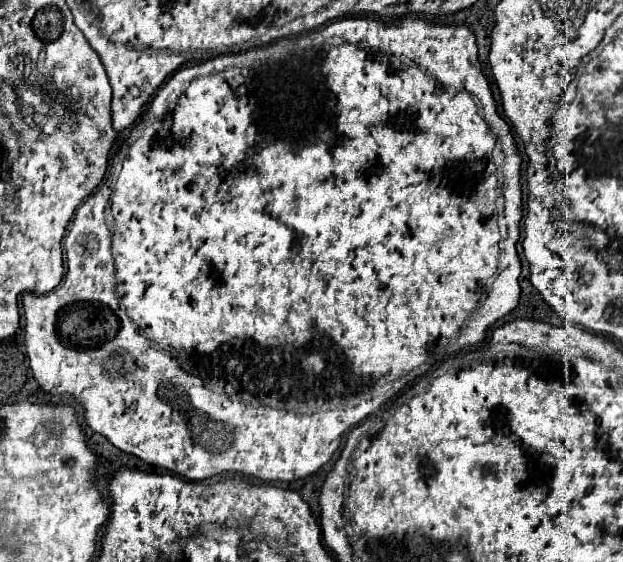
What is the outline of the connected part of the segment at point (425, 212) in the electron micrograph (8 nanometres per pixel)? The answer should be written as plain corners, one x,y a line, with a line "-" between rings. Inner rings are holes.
362,16
362,18
342,18
342,20
336,20
336,22
330,22
330,24
326,24
326,26
322,26
322,28
320,28
320,29
319,29
319,30
316,30
316,31
311,31
311,32
308,32
308,33
304,33
304,34
302,34
302,36
296,36
296,38
294,38
294,36
292,36
292,38
282,38
282,40
278,40
278,42
274,42
274,44
270,44
270,46
265,46
265,47
266,47
266,48
261,48
261,47
255,47
255,48
252,48
252,49
249,49
249,50
247,50
247,51
244,51
244,52
242,52
242,54
232,54
232,56
218,56
218,58
213,58
213,59
209,59
209,60
206,60
206,61
204,61
204,62
198,62
198,63
194,63
194,64
192,64
192,65
188,65
188,66
184,66
184,67
182,67
182,68
180,68
180,69
179,69
179,70
177,70
177,71
176,71
176,72
175,72
175,73
174,73
174,74
173,74
173,75
172,75
172,78
170,78
170,80
168,80
168,82
166,82
166,84
164,84
164,86
162,86
162,88
160,88
160,90
158,90
158,94
156,94
156,96
154,96
154,100
152,100
152,104
150,104
150,106
148,106
148,110
146,110
146,112
144,112
144,114
142,114
142,115
141,115
141,116
140,116
140,117
139,117
139,118
138,118
138,119
139,119
139,120
137,120
137,124
135,124
135,125
134,125
134,126
133,126
133,127
134,127
134,128
133,128
133,129
132,129
132,130
131,130
131,134
130,134
130,136
129,136
129,137
128,137
128,138
127,138
127,139
126,139
126,140
125,140
125,141
124,141
124,142
122,142
122,144
121,144
121,146
120,146
120,148
119,148
119,149
118,149
118,152
117,152
117,153
115,153
115,154
114,154
114,156
113,156
113,157
112,157
112,160
111,160
111,168
110,168
110,174
109,174
109,176
108,176
108,177
107,177
107,178
106,178
106,179
105,179
105,180
104,180
104,181
103,181
103,182
102,182
102,183
104,183
104,184
102,184
102,186
100,186
100,188
98,188
98,190
96,190
96,192
94,192
94,194
92,194
92,196
90,196
90,198
88,198
88,200
86,200
86,202
84,202
84,204
82,204
82,206
80,206
80,208
78,208
78,212
76,212
76,216
74,216
74,222
72,222
72,228
70,228
70,232
68,232
68,234
66,234
66,240
64,240
64,246
66,246
66,262
68,262
68,270
66,270
66,278
64,278
64,282
62,282
62,284
60,284
60,286
58,286
58,288
54,288
54,290
52,290
52,292
48,292
48,294
42,294
42,296
38,296
38,294
24,294
24,314
26,314
26,328
24,328
24,332
26,332
26,352
28,352
28,358
30,358
30,368
32,368
32,372
34,372
34,378
36,378
36,380
38,380
38,384
40,384
40,386
42,386
42,390
44,390
44,392
52,392
52,394
72,394
72,396
74,396
74,398
76,398
76,400
78,400
78,402
80,402
80,404
82,404
82,406
84,406
84,410
86,410
86,414
84,414
84,416
86,416
86,422
88,422
88,426
90,426
90,428
92,428
92,430
94,430
94,432
98,432
98,434
102,434
102,436
106,436
106,438
108,438
108,440
110,440
110,442
112,442
112,444
114,444
114,446
116,446
116,448
120,448
120,450
124,450
124,452
128,452
128,454
134,454
134,456
138,456
138,458
142,458
142,460
144,460
144,462
148,462
148,464
152,464
152,466
160,466
160,468
166,468
166,470
170,470
170,472
174,472
174,474
178,474
178,476
184,476
184,478
188,478
188,480
204,480
204,478
212,478
212,476
218,476
218,474
238,474
238,476
252,476
252,478
258,478
258,480
264,480
264,482
272,482
272,480
282,480
282,482
292,482
292,480
298,480
298,478
304,478
304,476
310,476
310,474
314,474
314,472
316,472
316,470
318,470
318,468
322,468
322,466
324,466
324,464
326,464
326,462
328,462
328,460
330,460
330,458
332,458
332,454
334,454
334,450
336,450
336,448
338,448
338,446
340,446
340,438
342,438
342,434
344,434
344,432
346,432
346,430
348,430
348,428
352,428
352,426
356,426
356,424
358,424
358,422
360,422
360,420
364,420
364,418
366,418
366,416
368,416
368,414
372,414
372,412
376,412
376,410
379,410
379,409
381,409
381,408
382,408
382,407
383,407
383,406
384,406
384,405
386,405
386,404
387,404
387,403
389,403
389,402
390,402
390,401
391,401
391,400
392,400
392,399
393,399
393,398
394,398
394,397
396,397
396,396
397,396
397,395
398,395
398,394
399,394
399,393
400,393
400,392
401,392
401,391
403,391
403,390
404,390
404,389
405,389
405,388
406,388
406,387
407,387
407,386
409,386
409,385
410,385
410,384
412,384
412,383
413,383
413,382
415,382
415,381
416,381
416,380
418,380
418,379
419,379
419,378
420,378
420,377
422,377
422,376
423,376
423,375
424,375
424,374
426,374
426,373
427,373
427,371
422,371
422,368
421,368
421,366
422,366
422,365
423,365
423,364
424,364
424,362
426,362
426,360
428,360
428,356
430,356
430,354
434,354
434,352
438,352
438,350
440,350
440,348
442,348
442,346
436,346
436,344
440,344
440,340
442,340
442,336
444,336
444,338
452,338
452,336
456,336
456,332
458,332
458,330
460,330
460,328
462,328
462,326
464,326
464,322
466,322
466,320
468,320
468,322
466,322
466,326
464,326
464,328
462,328
462,330
460,330
460,336
458,336
458,340
456,340
456,346
455,346
455,349
456,349
456,350
455,350
455,351
462,351
462,350
467,350
467,349
469,349
469,348
471,348
471,347
473,347
473,346
475,346
475,345
478,345
478,342
480,342
480,340
484,340
484,336
486,336
486,330
488,330
488,326
492,326
492,324
494,324
494,322
496,322
496,320
500,320
500,318
502,318
502,316
506,316
506,314
508,314
508,312
512,312
512,310
514,310
514,308
516,308
516,306
518,306
518,298
520,298
520,284
518,284
518,276
520,276
520,258
518,258
518,254
516,254
516,238
518,238
518,236
520,236
520,232
518,232
518,220
520,220
520,218
522,218
522,210
520,210
520,196
522,196
522,192
520,192
520,156
518,156
518,152
516,152
516,146
514,146
514,138
512,138
512,132
510,132
510,126
508,126
508,124
506,124
506,122
504,122
504,120
502,120
502,118
500,118
500,114
498,114
498,112
496,112
496,102
494,102
494,98
492,98
492,92
490,92
490,86
488,86
488,80
486,80
486,78
484,78
484,74
482,74
482,68
480,68
480,62
478,62
478,48
476,48
476,38
474,38
474,34
472,34
472,32
470,32
470,30
468,30
468,28
464,28
464,26
440,26
440,24
432,24
432,22
426,22
426,20
420,20
420,18
414,18
414,16
410,16
410,18
406,18
406,20
400,20
400,22
396,22
396,24
392,24
392,26
386,26
386,24
382,24
382,22
380,22
380,20
374,20
374,18
364,18
364,16
-
495,151
497,151
497,152
496,152
496,153
497,153
497,154
496,154
496,155
497,155
497,156
498,156
498,157
497,157
497,158
495,158
495,159
501,159
501,154
502,154
502,156
503,156
503,158
502,158
502,163
501,163
501,162
500,162
500,161
499,161
499,163
498,163
498,166
497,166
497,171
498,171
498,180
500,180
500,186
499,186
499,188
498,188
498,194
497,194
497,198
496,198
496,192
494,192
494,188
492,188
492,184
494,184
494,176
492,176
492,174
494,174
494,172
496,172
496,164
494,164
494,162
492,162
492,156
493,156
493,153
495,153
-
496,266
498,266
498,276
496,276
496,280
494,280
494,282
492,282
492,288
490,288
490,292
488,292
488,298
486,298
486,300
484,300
484,304
480,304
480,306
478,306
478,300
480,300
480,296
482,296
482,294
484,294
484,290
486,290
486,282
488,282
488,278
492,278
492,276
494,276
494,272
496,272
-
136,324
138,324
138,326
140,326
140,328
142,328
142,332
144,332
144,334
146,334
146,336
148,336
148,338
150,338
150,340
152,340
152,342
156,342
156,344
158,344
158,346
160,346
160,348
162,348
162,350
158,350
158,348
154,348
154,346
152,346
152,342
150,342
150,340
148,340
148,338
146,338
146,336
142,336
142,334
140,334
140,328
138,328
138,326
136,326
-
164,350
172,350
172,356
174,356
174,358
176,358
176,360
178,360
178,362
180,362
180,364
182,364
182,366
184,366
184,370
188,370
188,372
184,372
184,370
182,370
182,368
180,368
180,366
178,366
178,362
176,362
176,360
174,360
174,358
172,358
172,356
170,356
170,352
164,352

